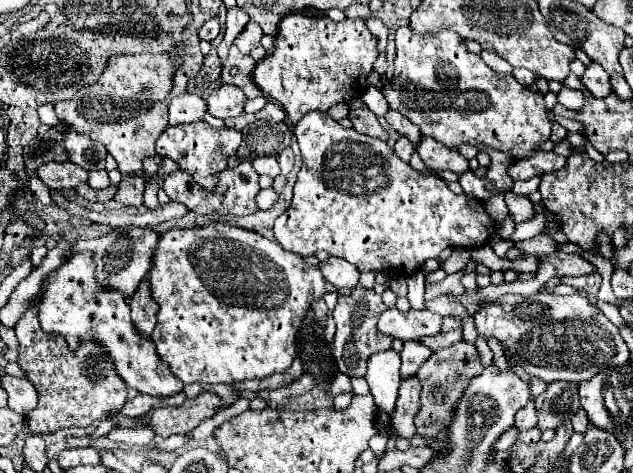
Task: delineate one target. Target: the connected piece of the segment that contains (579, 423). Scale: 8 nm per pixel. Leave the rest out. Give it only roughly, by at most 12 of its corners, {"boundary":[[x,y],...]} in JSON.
{"boundary":[[581,409],[573,415],[575,431],[585,433],[589,417]]}

